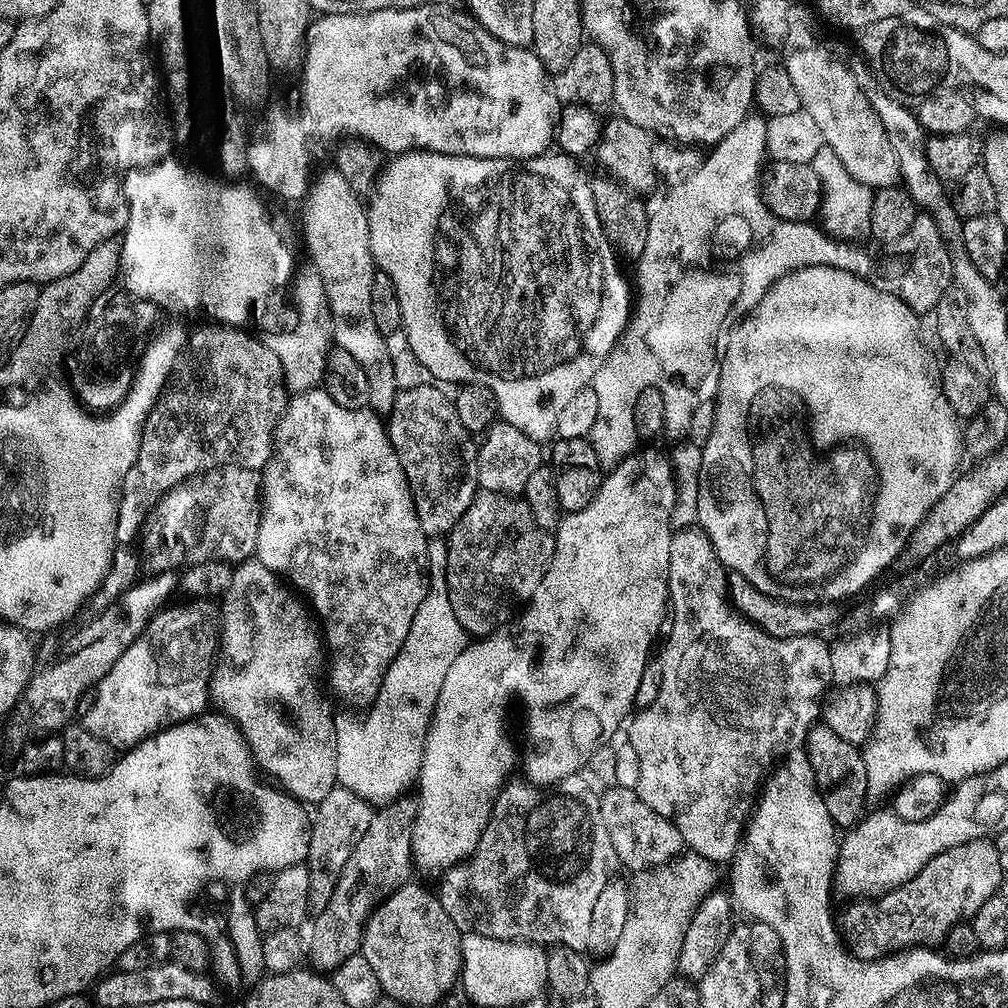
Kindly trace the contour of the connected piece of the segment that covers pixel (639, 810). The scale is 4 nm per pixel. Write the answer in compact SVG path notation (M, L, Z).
M609 787L608 793L600 796L600 809L602 810L602 822L606 825L606 830L610 834L610 842L614 842L617 861L628 868L633 868L633 873L639 874L647 872L653 866L667 864L676 859L685 851L686 845L684 839L680 837L680 832L671 820L662 818L642 802L642 798L635 790L630 788Z

